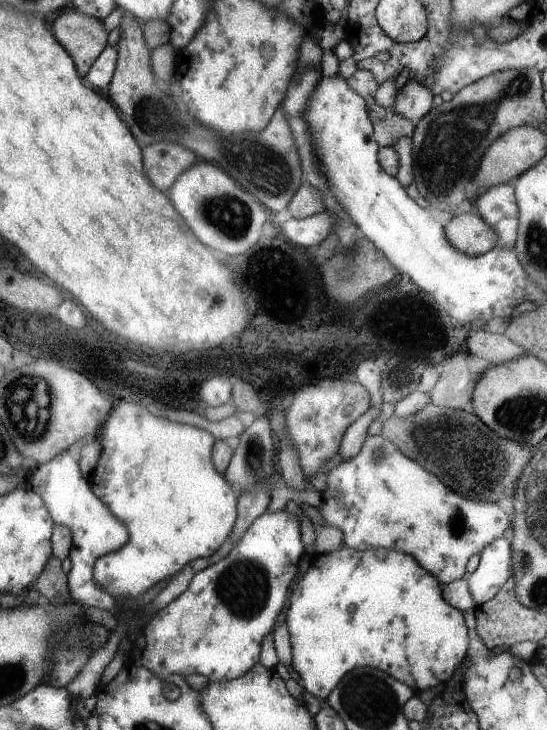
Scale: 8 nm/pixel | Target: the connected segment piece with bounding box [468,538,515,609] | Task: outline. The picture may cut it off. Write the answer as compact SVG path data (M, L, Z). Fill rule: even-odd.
M497 538L482 550L480 562L468 580L470 594L476 609L500 592L506 580L515 573L512 570L512 542L510 538Z

